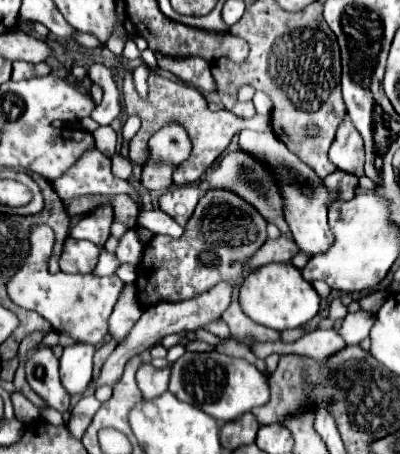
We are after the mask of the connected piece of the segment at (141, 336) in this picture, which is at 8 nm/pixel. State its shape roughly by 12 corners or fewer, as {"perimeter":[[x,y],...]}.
{"perimeter":[[218,283],[190,301],[144,309],[102,367],[114,385],[126,361],[166,335],[222,317],[232,287]]}

